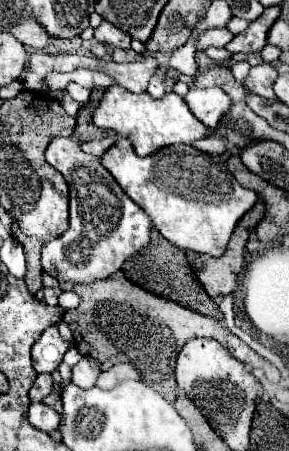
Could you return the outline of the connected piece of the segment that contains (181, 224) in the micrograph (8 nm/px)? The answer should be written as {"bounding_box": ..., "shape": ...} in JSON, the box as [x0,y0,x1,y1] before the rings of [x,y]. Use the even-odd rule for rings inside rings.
{"bounding_box":[102,138,258,256],"shape":[[[118,138],[116,146],[102,156],[102,166],[114,176],[120,188],[152,220],[156,230],[182,250],[220,256],[238,220],[256,204],[258,196],[242,188],[226,170],[220,156],[204,154],[190,144],[172,144],[140,158],[130,140]]]}

